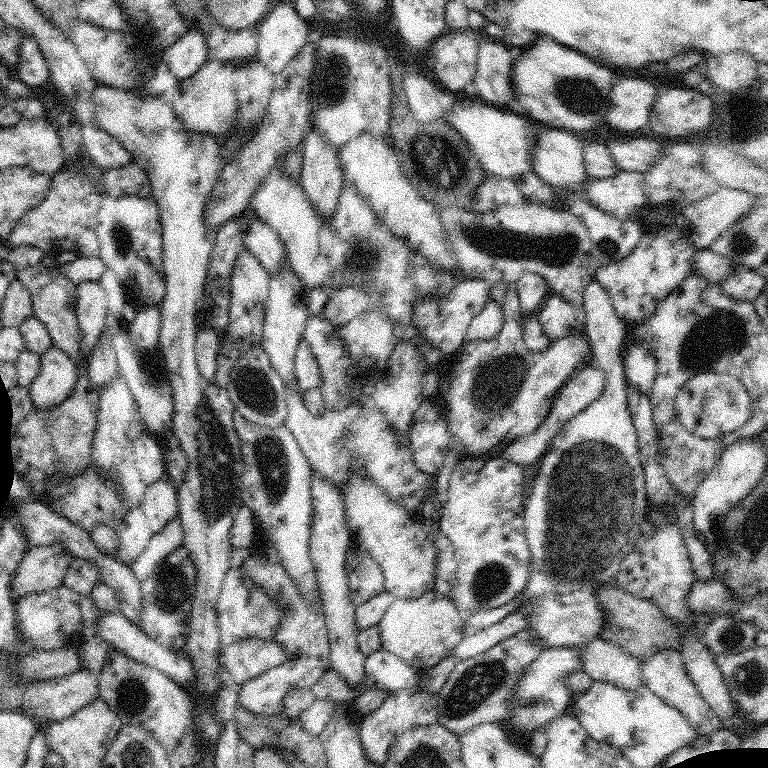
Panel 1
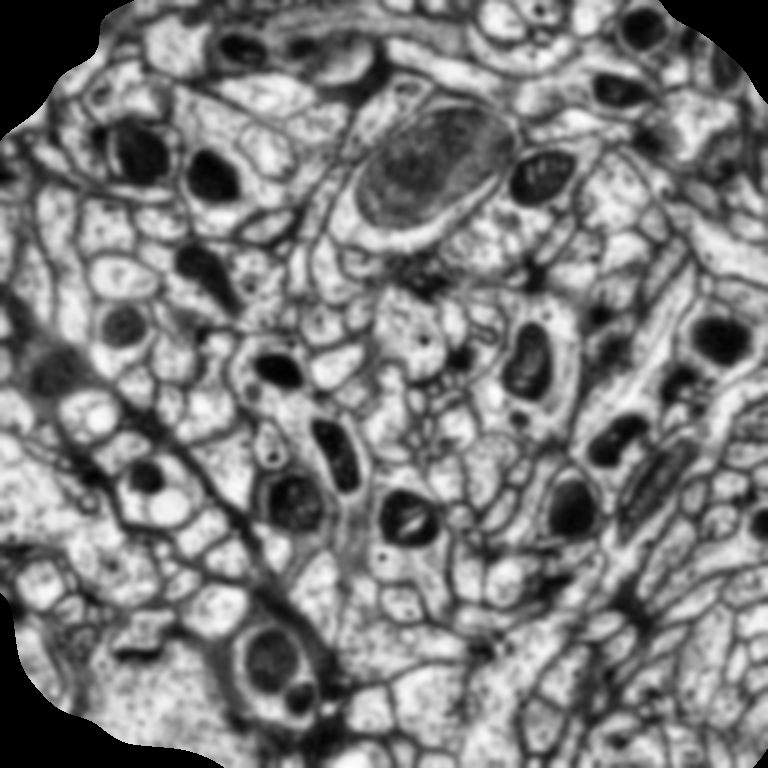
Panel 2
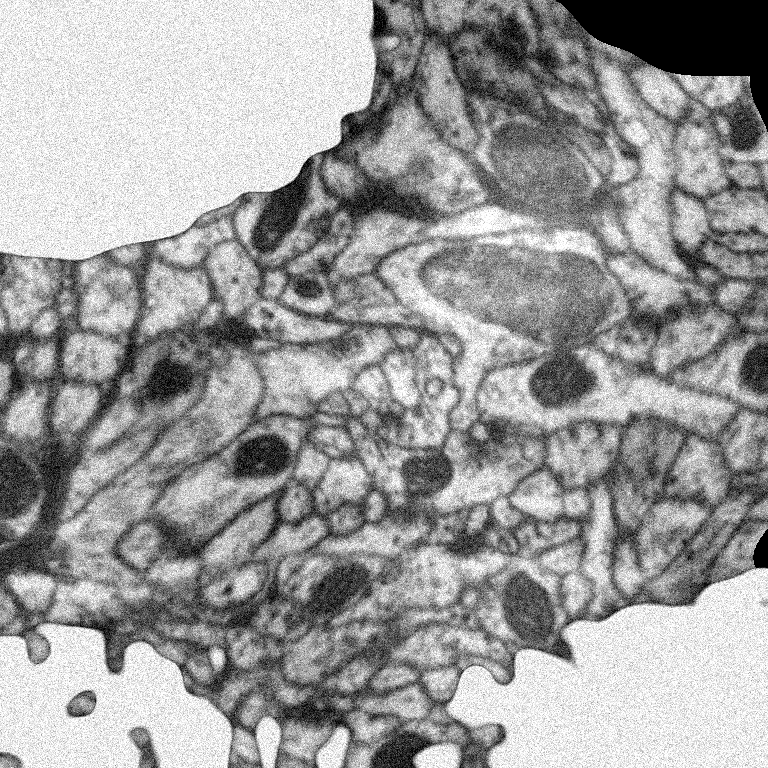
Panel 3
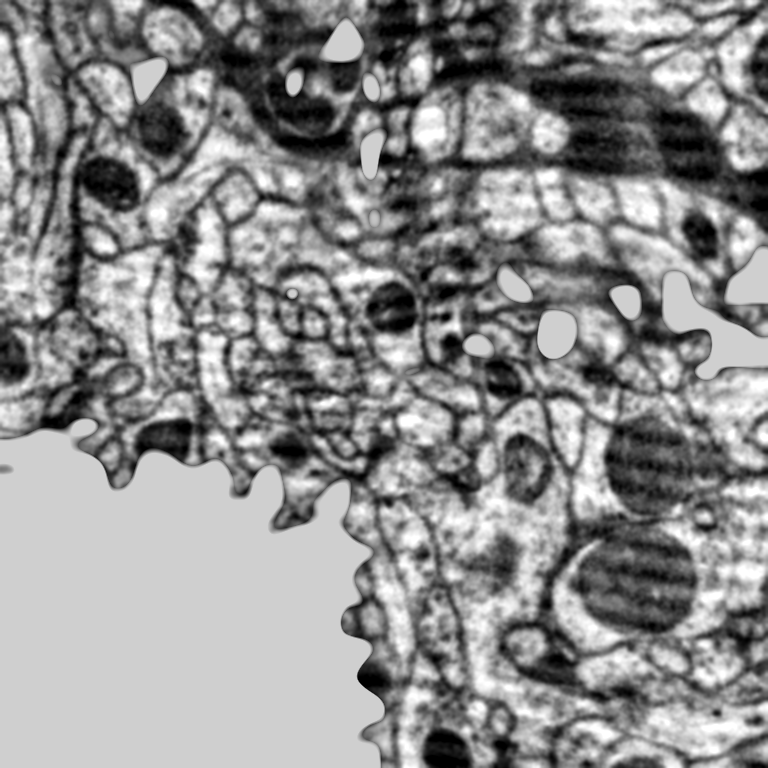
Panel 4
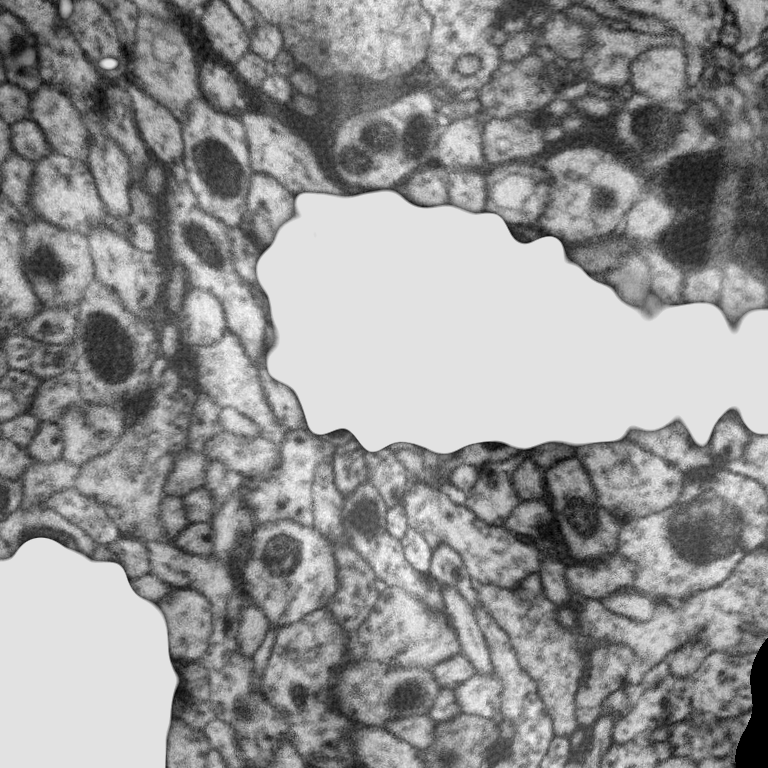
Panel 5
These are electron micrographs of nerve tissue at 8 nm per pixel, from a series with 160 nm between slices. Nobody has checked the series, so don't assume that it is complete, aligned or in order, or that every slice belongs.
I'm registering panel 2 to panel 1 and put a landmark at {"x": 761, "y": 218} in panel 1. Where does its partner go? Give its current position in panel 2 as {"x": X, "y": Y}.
{"x": 104, "y": 258}

